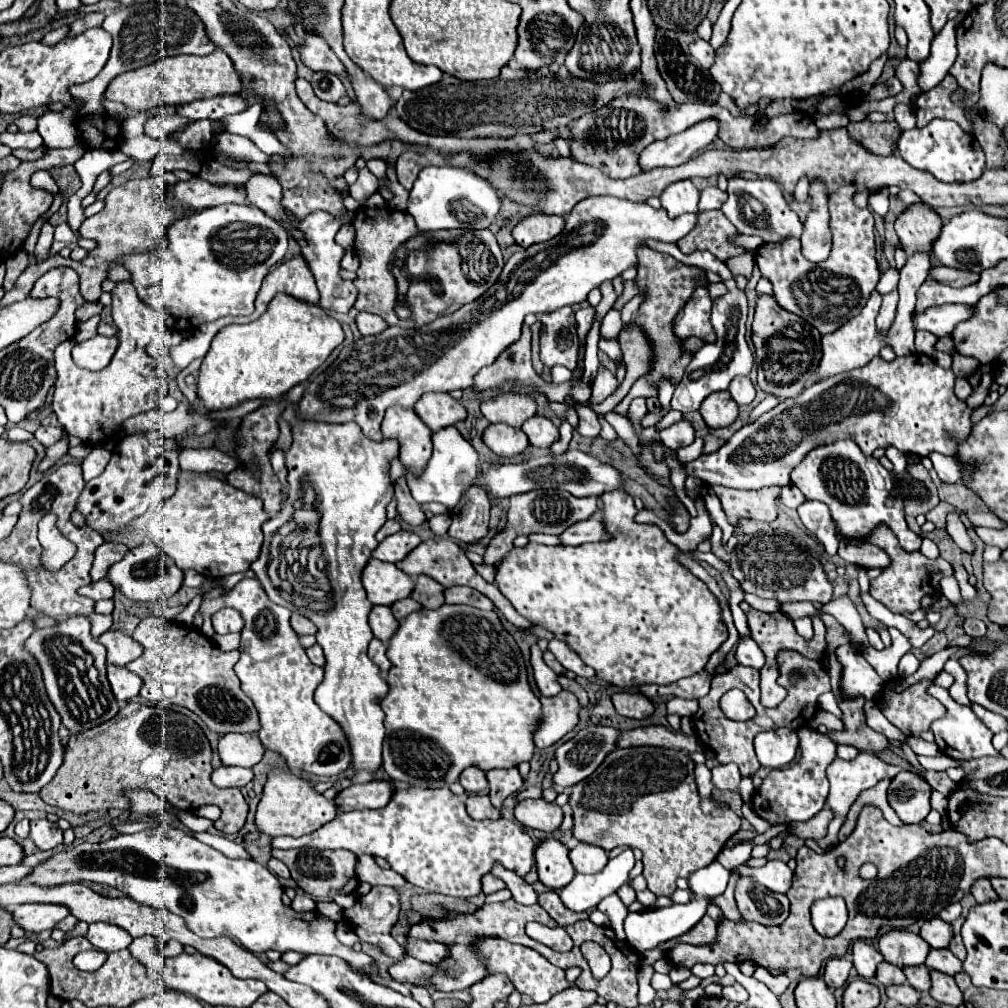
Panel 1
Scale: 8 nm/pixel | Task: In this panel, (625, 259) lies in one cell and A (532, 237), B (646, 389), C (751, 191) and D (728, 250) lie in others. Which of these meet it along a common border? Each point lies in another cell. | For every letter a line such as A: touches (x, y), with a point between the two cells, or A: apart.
A: touches (545, 240)
B: touches (637, 254)
C: touches (725, 200)
D: touches (695, 222)

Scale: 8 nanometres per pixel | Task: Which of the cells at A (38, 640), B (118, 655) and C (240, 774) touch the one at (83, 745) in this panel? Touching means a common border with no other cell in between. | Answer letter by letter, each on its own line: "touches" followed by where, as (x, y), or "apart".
A: touches (99, 724)
B: apart
C: touches (219, 786)

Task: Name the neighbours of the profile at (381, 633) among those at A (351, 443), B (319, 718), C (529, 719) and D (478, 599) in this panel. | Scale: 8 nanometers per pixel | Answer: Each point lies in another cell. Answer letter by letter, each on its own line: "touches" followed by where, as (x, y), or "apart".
A: touches (368, 622)
B: apart
C: touches (393, 632)
D: apart

